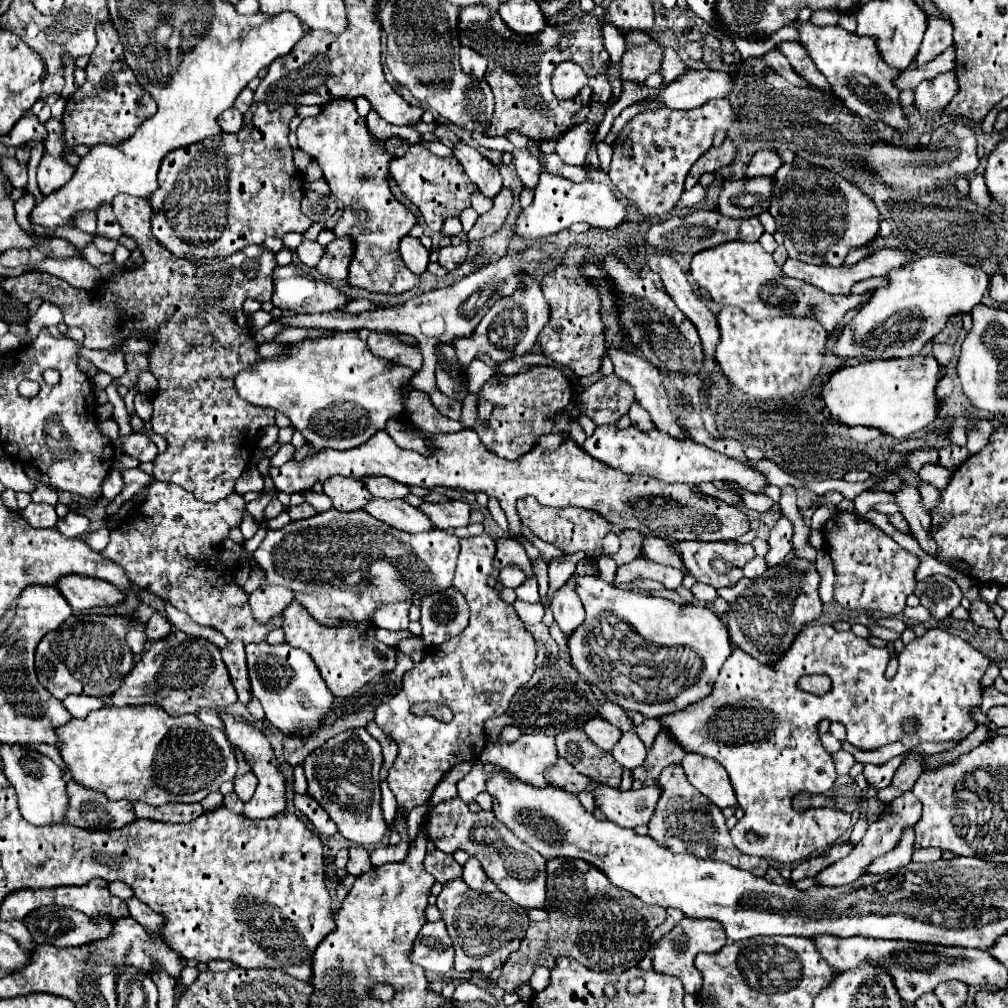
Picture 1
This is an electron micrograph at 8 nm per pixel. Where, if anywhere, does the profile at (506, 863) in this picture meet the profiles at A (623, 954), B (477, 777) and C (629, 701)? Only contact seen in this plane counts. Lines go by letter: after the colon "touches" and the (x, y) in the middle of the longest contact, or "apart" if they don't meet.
A: touches (546, 884)
B: touches (461, 799)
C: apart

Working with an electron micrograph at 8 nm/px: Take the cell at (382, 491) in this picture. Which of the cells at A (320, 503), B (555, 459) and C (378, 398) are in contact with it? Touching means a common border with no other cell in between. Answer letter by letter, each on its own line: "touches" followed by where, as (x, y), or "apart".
A: apart
B: touches (388, 477)
C: apart

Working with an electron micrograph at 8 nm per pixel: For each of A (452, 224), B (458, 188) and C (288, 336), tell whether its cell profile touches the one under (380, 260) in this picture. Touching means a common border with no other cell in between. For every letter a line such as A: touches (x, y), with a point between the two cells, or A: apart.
A: apart
B: touches (388, 167)
C: apart

